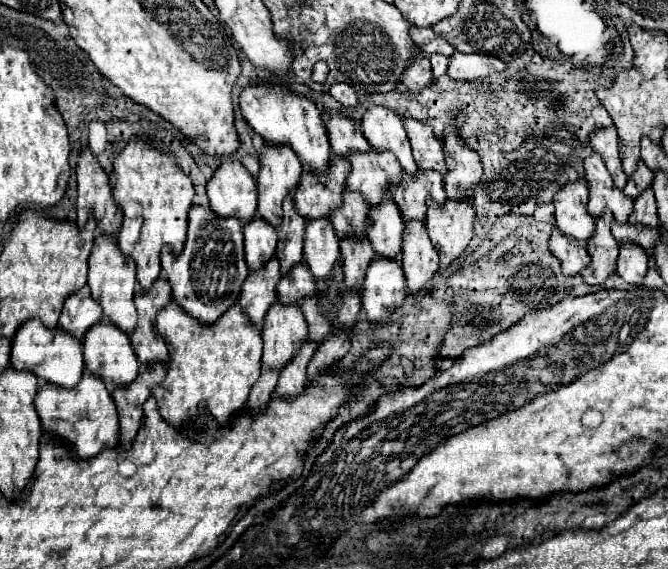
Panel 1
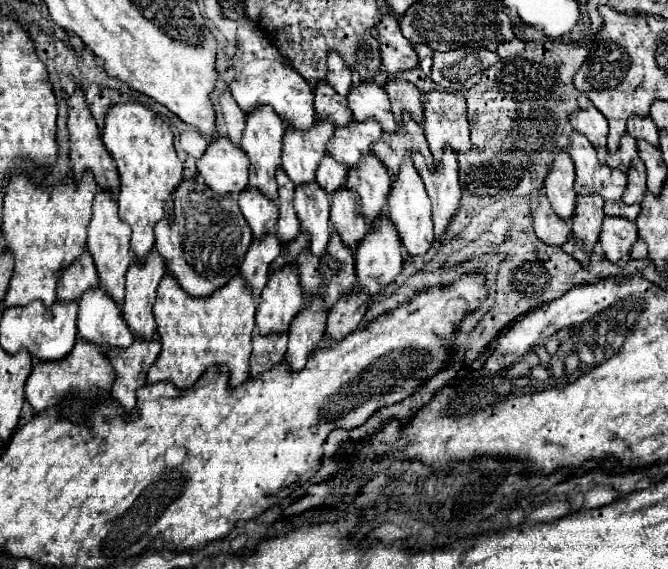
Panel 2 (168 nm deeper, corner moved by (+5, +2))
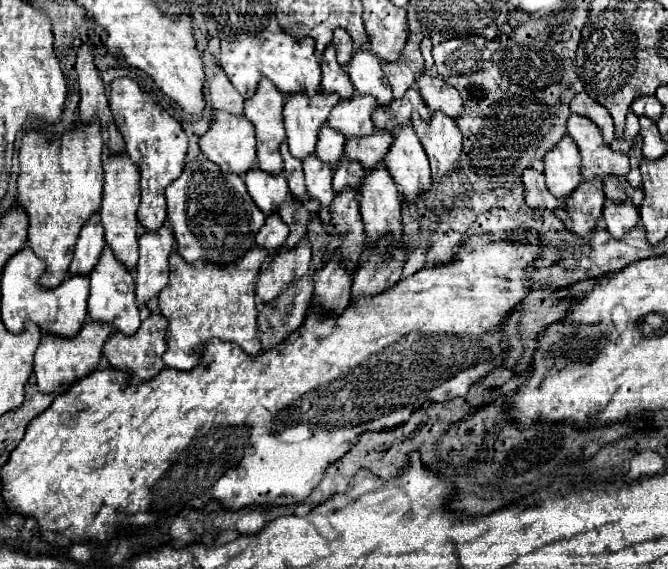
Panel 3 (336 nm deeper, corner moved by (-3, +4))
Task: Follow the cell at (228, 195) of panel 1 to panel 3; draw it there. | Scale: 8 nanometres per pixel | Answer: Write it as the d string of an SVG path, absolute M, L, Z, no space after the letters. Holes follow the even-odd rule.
M218 111L206 135L200 137L202 153L220 167L224 175L246 175L256 165L256 139L252 125L248 125L246 117L238 117L226 111Z

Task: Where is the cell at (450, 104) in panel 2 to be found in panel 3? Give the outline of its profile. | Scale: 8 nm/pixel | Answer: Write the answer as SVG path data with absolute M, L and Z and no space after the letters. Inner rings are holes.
M424 73L418 79L418 89L420 89L420 95L422 95L424 103L428 105L430 113L442 111L452 119L460 117L460 113L464 109L464 101L462 101L460 93L456 91L456 87L448 85L444 79L430 77Z

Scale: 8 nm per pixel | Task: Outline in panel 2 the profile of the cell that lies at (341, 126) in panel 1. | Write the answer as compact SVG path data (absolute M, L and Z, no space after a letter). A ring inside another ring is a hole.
M320 81L316 85L314 107L316 107L316 113L320 117L326 117L328 115L336 127L344 127L344 125L348 125L354 119L352 117L352 111L348 109L346 97L344 95L338 95L334 91L334 87L330 87L326 81Z

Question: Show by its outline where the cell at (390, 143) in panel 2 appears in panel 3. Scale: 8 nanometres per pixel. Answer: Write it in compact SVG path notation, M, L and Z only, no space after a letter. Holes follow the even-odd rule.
M416 87L408 89L402 99L392 101L392 107L388 107L388 109L378 107L378 109L374 111L374 115L372 115L372 121L374 121L376 129L394 133L394 129L406 127L406 125L410 123L410 117L412 117L414 111L418 111L418 113L428 113L428 107L426 107L426 103L424 103L424 99L420 97L420 93L418 93Z

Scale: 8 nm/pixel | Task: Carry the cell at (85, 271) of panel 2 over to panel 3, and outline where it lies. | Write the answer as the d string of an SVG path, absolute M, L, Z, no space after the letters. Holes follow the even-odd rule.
M96 213L92 219L88 219L84 229L80 231L80 237L78 237L78 243L76 243L76 251L74 251L74 259L70 263L68 275L70 277L88 275L96 267L104 247L106 247L104 229L100 227L100 215Z

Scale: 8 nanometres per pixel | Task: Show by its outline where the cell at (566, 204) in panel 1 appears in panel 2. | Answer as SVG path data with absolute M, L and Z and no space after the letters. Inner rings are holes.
M560 151L554 155L552 169L548 171L548 177L544 179L544 193L548 201L552 203L552 209L558 217L570 221L574 213L576 203L576 191L574 191L574 163L568 153Z

